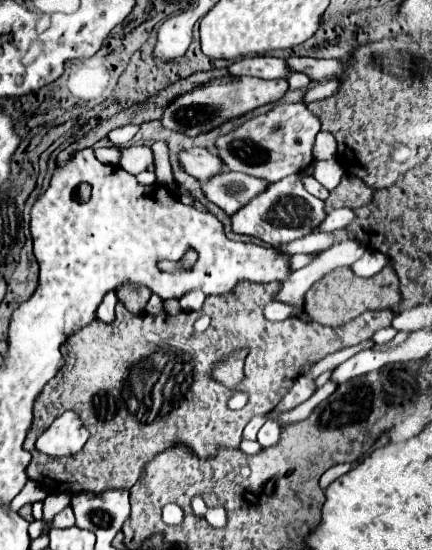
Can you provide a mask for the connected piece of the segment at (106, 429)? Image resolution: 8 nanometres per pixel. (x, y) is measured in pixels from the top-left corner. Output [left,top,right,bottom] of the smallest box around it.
[24,281,394,495]

